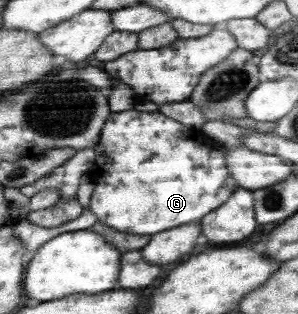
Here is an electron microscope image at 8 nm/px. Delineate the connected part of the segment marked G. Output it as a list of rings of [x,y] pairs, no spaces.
[[[128,104],[115,106],[95,150],[95,166],[88,172],[94,182],[90,212],[102,224],[130,234],[158,234],[180,224],[198,222],[202,216],[219,208],[239,188],[228,170],[227,150],[199,131],[188,131],[183,122],[158,112],[140,112]]]

